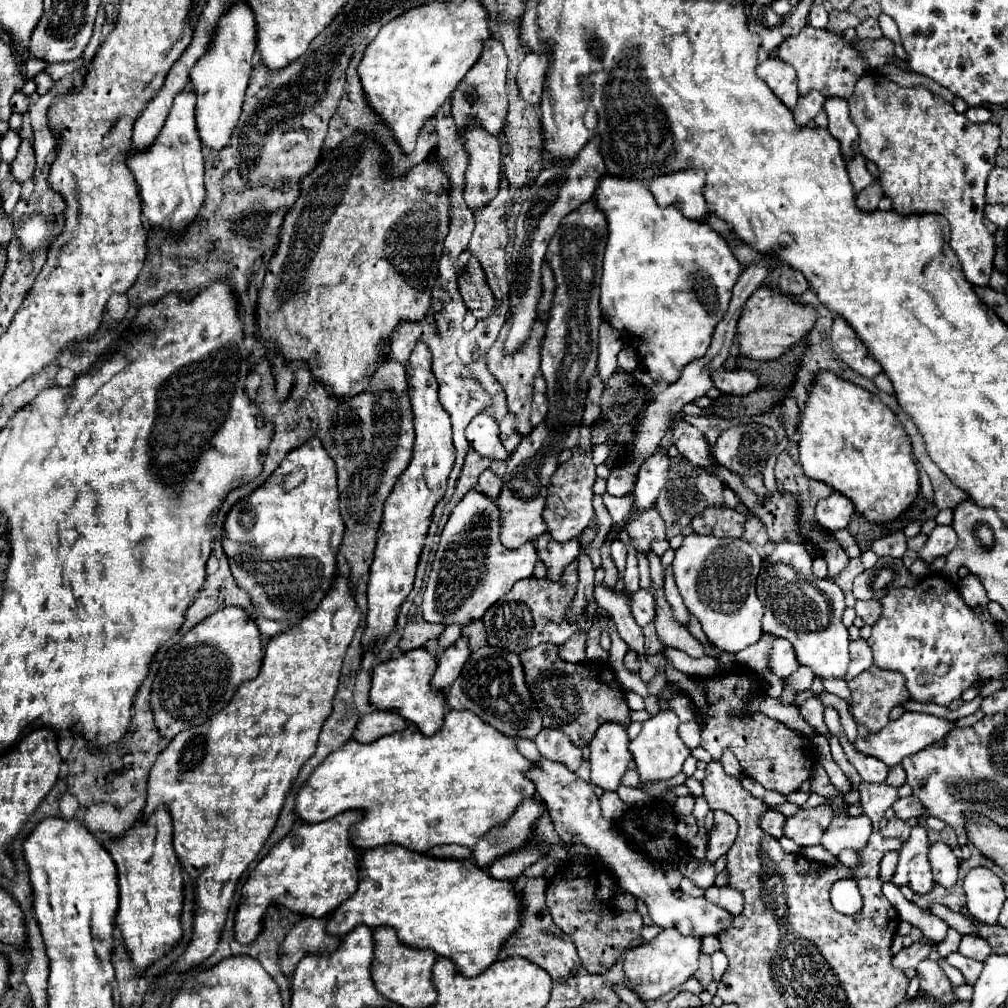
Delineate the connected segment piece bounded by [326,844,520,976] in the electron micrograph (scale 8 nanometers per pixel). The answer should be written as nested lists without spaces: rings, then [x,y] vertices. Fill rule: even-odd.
[[[386,844],[360,854],[358,862],[358,890],[338,906],[326,924],[326,932],[332,936],[346,936],[356,926],[364,924],[368,928],[390,926],[402,944],[422,950],[434,950],[438,956],[454,962],[458,974],[478,976],[492,962],[498,960],[502,944],[518,928],[518,894],[512,882],[494,880],[486,870],[478,868],[474,860],[438,860],[428,854],[410,852],[408,848]]]

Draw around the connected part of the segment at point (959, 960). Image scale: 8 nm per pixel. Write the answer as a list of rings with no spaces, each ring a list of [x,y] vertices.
[[[950,954],[948,958],[948,964],[952,964],[954,968],[958,968],[962,974],[964,974],[964,978],[966,978],[966,984],[970,984],[970,986],[974,986],[974,982],[978,980],[978,976],[980,976],[980,972],[982,972],[982,962],[974,962],[972,958],[966,958],[966,956],[962,956],[962,954]]]

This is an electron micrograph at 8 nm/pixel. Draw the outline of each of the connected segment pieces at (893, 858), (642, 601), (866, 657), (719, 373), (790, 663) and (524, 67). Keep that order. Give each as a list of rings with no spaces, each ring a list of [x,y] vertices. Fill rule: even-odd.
[[[888,852],[880,862],[880,880],[890,882],[898,864],[898,852]]]
[[[638,590],[632,594],[632,616],[638,626],[644,626],[654,620],[654,598],[648,590]]]
[[[862,638],[850,642],[850,666],[844,680],[850,682],[854,676],[858,676],[858,672],[864,672],[870,664],[872,664],[872,650],[868,642]]]
[[[718,368],[714,370],[714,386],[724,394],[746,396],[760,386],[760,378],[744,368],[734,368],[734,370]]]
[[[782,638],[772,640],[772,648],[768,654],[768,668],[778,676],[778,678],[788,678],[798,670],[798,660],[794,658],[794,650],[790,642]]]
[[[528,54],[518,68],[516,82],[518,82],[520,96],[526,98],[526,102],[530,102],[532,106],[540,104],[546,66],[548,66],[548,54],[542,54],[542,56]]]

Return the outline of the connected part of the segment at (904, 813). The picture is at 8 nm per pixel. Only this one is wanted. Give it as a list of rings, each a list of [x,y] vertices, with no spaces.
[[[914,796],[896,800],[896,802],[894,802],[894,810],[896,810],[896,816],[902,818],[902,820],[926,816],[926,808],[924,808],[924,806],[918,802],[918,798],[914,798]]]

